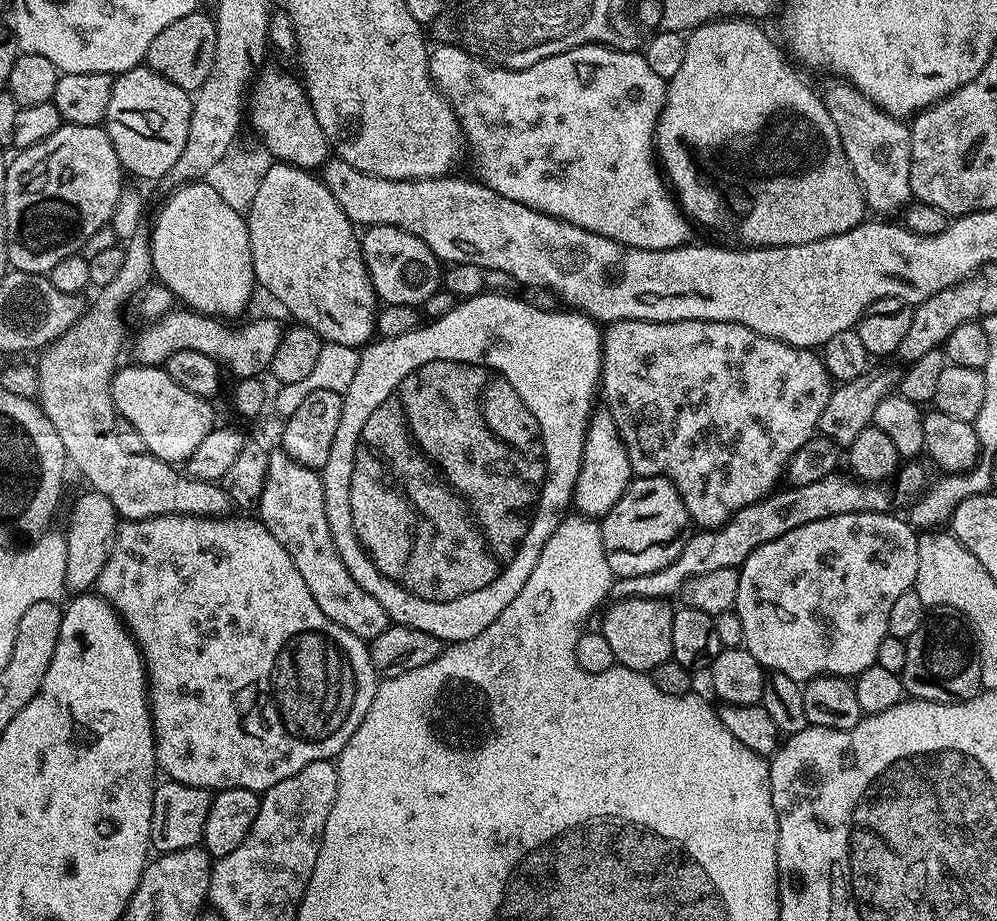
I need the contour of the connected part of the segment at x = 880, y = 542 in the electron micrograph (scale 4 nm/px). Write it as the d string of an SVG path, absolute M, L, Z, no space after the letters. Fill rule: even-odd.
M855 512L854 514L838 514L834 518L822 518L818 522L806 522L806 526L798 526L798 530L790 530L790 534L782 534L782 538L774 538L774 542L766 542L758 546L744 559L738 571L738 598L734 611L742 618L743 647L768 672L786 674L786 678L794 678L801 682L812 680L816 676L843 676L855 678L862 670L875 664L878 658L878 645L886 638L890 626L890 609L900 595L913 591L918 574L918 532L907 519L899 520L887 512Z

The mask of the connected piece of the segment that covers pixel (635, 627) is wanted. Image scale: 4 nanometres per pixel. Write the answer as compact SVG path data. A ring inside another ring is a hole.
M626 598L609 605L611 607L598 628L614 649L614 658L619 667L650 674L662 666L662 662L672 659L670 633L674 626L674 608L670 605L668 600L654 598Z

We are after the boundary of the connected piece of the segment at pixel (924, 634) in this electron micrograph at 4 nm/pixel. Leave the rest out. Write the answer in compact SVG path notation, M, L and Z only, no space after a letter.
M936 610L925 615L922 626L918 626L906 642L906 666L902 679L909 697L939 704L973 700L981 692L978 644L973 629L960 613Z

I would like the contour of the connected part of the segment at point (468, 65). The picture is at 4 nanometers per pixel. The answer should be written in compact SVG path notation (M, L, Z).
M437 43L435 47L428 54L432 81L435 82L437 90L448 99L448 105L456 111L467 147L470 152L472 148L473 154L476 155L476 168L480 171L479 183L485 184L487 188L498 194L502 194L502 198L522 202L526 206L536 208L539 212L544 212L547 216L565 220L574 226L585 228L594 234L624 244L628 248L666 250L667 248L679 248L681 244L687 244L693 239L693 225L688 217L681 212L679 203L670 191L658 163L654 147L656 123L662 112L668 85L661 76L654 74L654 70L650 70L647 55L641 54L639 51L619 52L613 48L607 48L604 44L583 44L577 48L566 50L562 54L542 58L542 62L534 62L534 66L529 68L514 70L513 68L495 67L489 64L487 60L472 56L465 48L459 48L457 44Z

